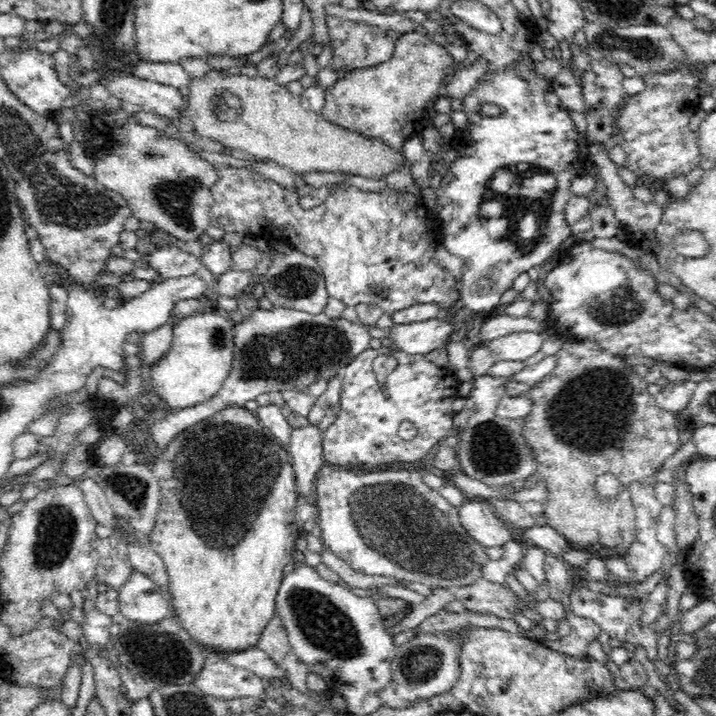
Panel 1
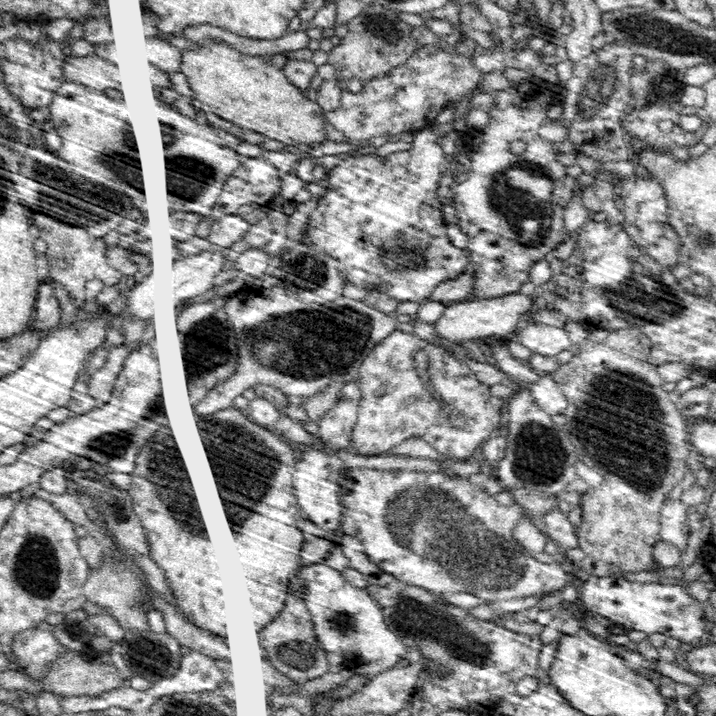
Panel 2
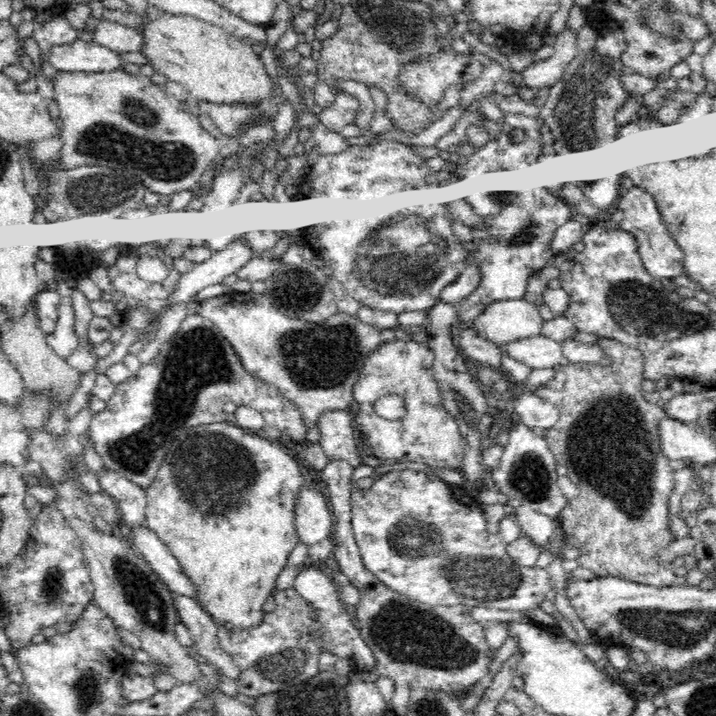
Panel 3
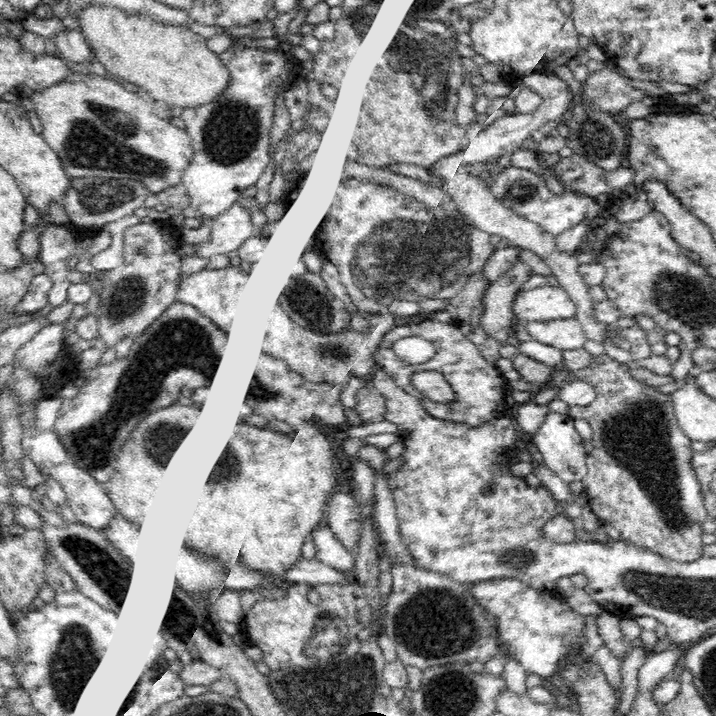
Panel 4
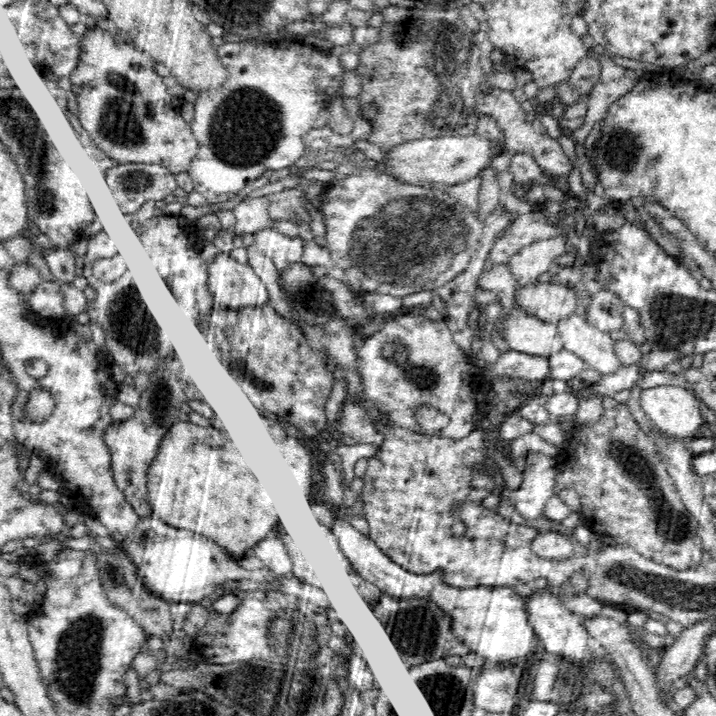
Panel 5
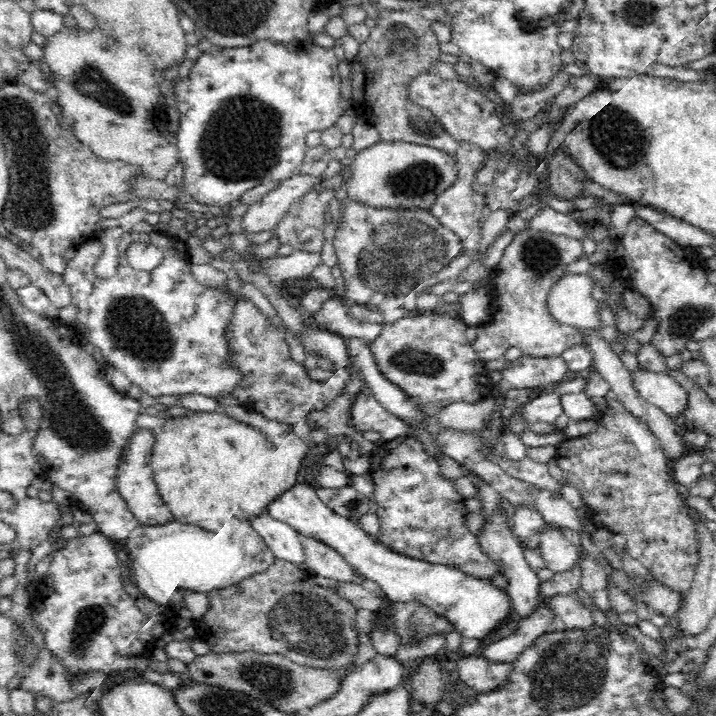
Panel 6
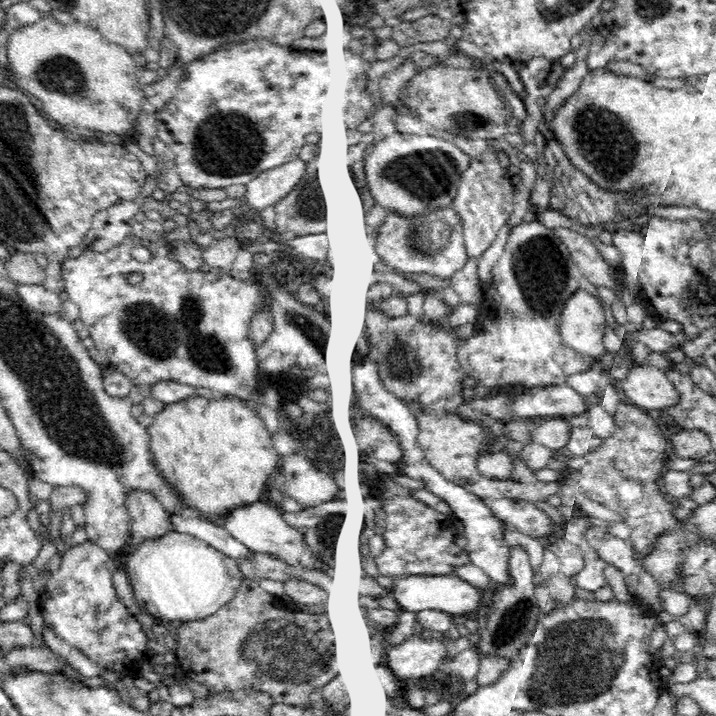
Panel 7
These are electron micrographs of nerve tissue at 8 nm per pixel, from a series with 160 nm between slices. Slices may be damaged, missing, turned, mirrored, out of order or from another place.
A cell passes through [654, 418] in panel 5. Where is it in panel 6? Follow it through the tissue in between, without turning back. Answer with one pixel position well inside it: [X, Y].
[658, 389]

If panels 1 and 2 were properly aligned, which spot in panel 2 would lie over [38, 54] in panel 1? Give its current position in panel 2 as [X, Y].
[21, 53]

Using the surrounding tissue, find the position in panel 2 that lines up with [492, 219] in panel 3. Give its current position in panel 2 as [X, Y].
[496, 211]

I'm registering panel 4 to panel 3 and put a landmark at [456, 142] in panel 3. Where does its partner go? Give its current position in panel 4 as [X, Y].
[474, 151]

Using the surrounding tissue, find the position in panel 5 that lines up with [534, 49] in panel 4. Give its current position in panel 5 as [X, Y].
[545, 26]

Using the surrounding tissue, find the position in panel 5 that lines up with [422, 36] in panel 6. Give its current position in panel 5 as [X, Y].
[454, 33]

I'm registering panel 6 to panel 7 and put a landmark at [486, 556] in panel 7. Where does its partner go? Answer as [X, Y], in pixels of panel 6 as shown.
[490, 541]

